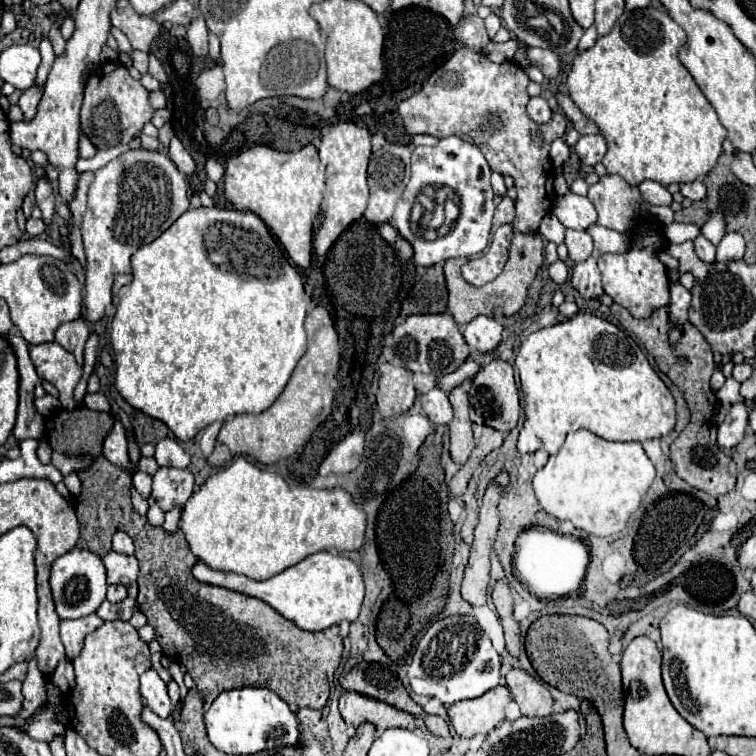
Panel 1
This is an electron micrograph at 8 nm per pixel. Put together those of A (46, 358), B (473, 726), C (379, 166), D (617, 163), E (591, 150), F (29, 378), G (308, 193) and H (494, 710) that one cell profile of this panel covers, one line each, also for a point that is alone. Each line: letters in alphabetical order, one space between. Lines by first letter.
A
B H
C
D
E
F
G

